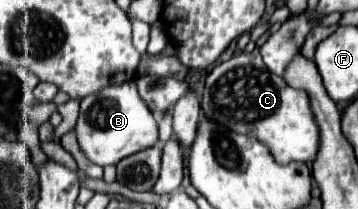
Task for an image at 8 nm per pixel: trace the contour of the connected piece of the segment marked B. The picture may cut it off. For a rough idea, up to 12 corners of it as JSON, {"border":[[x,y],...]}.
{"border":[[134,83],[82,99],[74,133],[100,167],[158,141]]}

